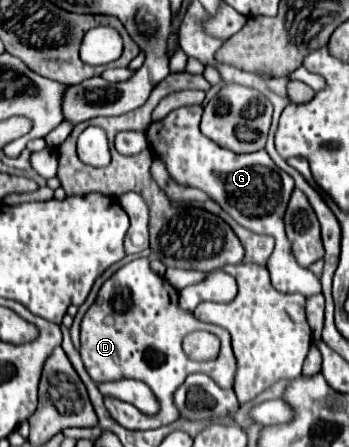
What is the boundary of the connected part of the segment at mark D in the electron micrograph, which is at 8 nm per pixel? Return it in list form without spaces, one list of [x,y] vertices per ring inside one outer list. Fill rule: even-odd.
[[[146,257],[126,263],[102,285],[94,305],[86,311],[80,325],[80,356],[96,383],[138,379],[152,389],[160,405],[156,415],[146,415],[132,403],[104,397],[104,405],[110,415],[128,429],[154,429],[176,421],[178,411],[172,403],[172,393],[184,383],[186,375],[198,371],[206,373],[222,389],[232,389],[236,375],[236,357],[230,347],[230,333],[224,327],[202,323],[190,311],[180,309],[178,291],[150,269]],[[196,329],[206,329],[222,341],[220,355],[214,361],[196,363],[184,355],[182,339]]]

